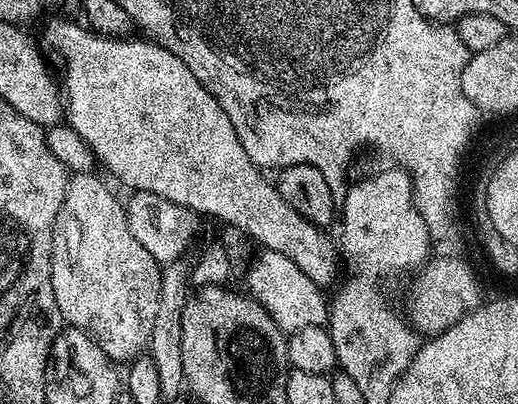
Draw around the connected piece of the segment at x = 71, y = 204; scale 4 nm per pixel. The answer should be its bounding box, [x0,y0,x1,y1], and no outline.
[52,173,161,361]

